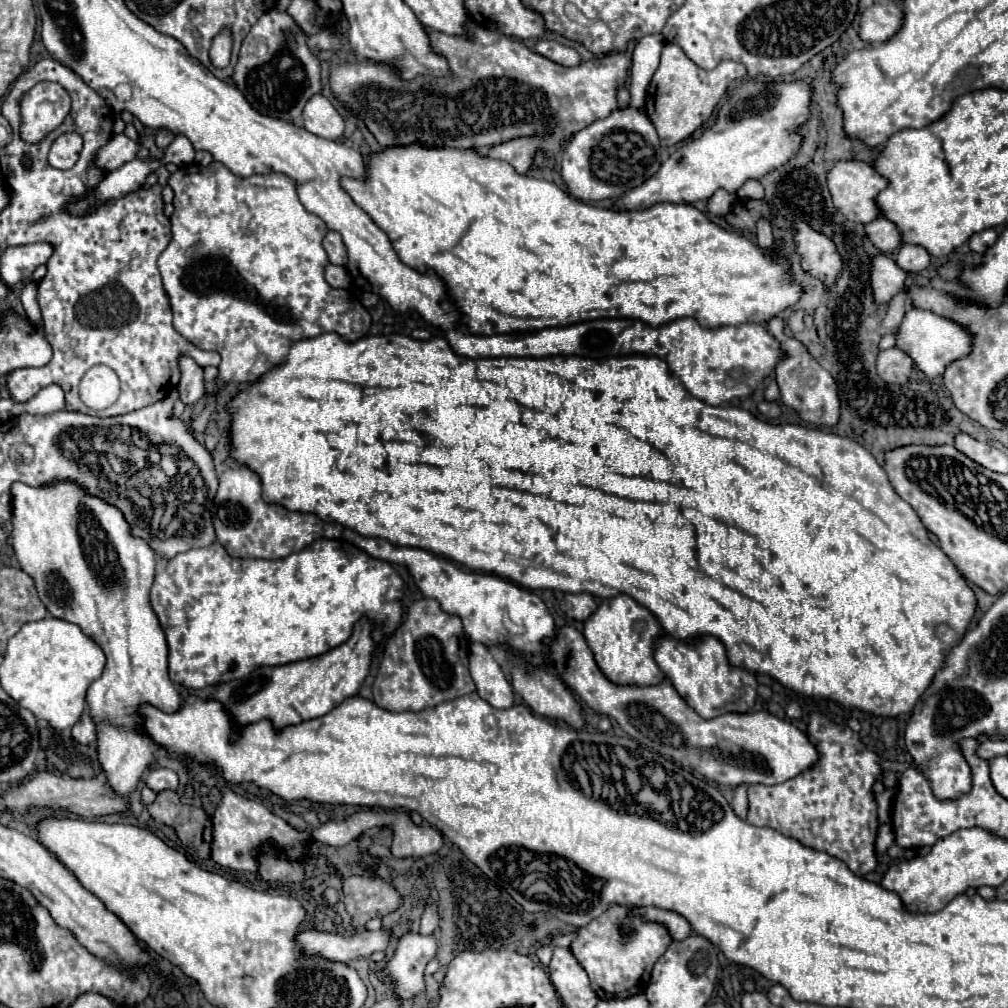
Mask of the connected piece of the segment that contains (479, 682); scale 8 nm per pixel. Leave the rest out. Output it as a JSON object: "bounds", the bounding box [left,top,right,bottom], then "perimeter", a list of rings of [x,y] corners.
{"bounds":[470,643,514,709],"perimeter":[[[482,643],[470,647],[470,675],[476,683],[478,695],[496,709],[510,709],[514,703],[512,685],[506,681],[500,665]]]}

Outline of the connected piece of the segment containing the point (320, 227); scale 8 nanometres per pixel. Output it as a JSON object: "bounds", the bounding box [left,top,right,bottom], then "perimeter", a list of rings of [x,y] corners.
{"bounds":[158,161,368,383],"perimeter":[[[212,161],[202,169],[198,163],[178,169],[170,175],[168,185],[174,189],[176,209],[170,217],[172,241],[160,255],[158,269],[170,297],[174,329],[192,345],[222,355],[218,381],[256,383],[284,361],[282,357],[296,341],[326,331],[338,333],[344,341],[356,341],[368,333],[368,311],[356,299],[350,299],[348,291],[332,289],[326,283],[324,269],[330,261],[322,249],[322,239],[328,227],[304,209],[290,177],[268,173],[242,179],[222,163]]]}

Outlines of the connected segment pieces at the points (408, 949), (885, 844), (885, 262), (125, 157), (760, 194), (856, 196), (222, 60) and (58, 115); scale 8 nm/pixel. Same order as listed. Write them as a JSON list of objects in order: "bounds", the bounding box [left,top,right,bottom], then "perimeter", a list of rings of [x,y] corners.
[{"bounds":[384,931,436,999],"perimeter":[[[406,931],[392,953],[392,957],[386,959],[384,971],[392,981],[394,995],[398,999],[414,999],[426,991],[426,981],[424,981],[424,969],[426,965],[436,957],[436,937],[434,935],[420,935],[416,931]]]},{"bounds":[876,825,894,853],"perimeter":[[[880,825],[878,837],[876,837],[876,851],[878,851],[878,853],[886,853],[892,843],[894,843],[892,827],[890,827],[890,825]]]},{"bounds":[870,255,906,303],"perimeter":[[[884,255],[872,259],[870,281],[872,281],[876,303],[888,303],[898,291],[904,289],[904,279],[906,279],[906,271],[900,269],[894,259]]]},{"bounds":[96,135,140,171],"perimeter":[[[114,135],[108,145],[104,145],[100,151],[98,151],[98,157],[96,157],[96,165],[106,169],[106,171],[114,171],[118,167],[122,167],[124,163],[132,161],[140,151],[140,143],[138,141],[132,141],[128,139],[126,135]]]},{"bounds":[738,179,764,201],"perimeter":[[[750,179],[738,189],[738,197],[744,199],[744,201],[750,201],[750,199],[760,199],[762,201],[764,199],[764,189],[762,189],[762,185],[758,181]]]},{"bounds":[828,161,888,223],"perimeter":[[[838,161],[830,171],[828,171],[828,189],[834,201],[834,207],[842,211],[850,221],[858,223],[870,223],[882,217],[882,211],[876,203],[876,195],[888,187],[888,179],[882,177],[872,165],[862,163],[862,161]]]},{"bounds":[210,31,232,67],"perimeter":[[[222,31],[214,41],[210,49],[210,59],[214,67],[226,67],[230,63],[230,51],[232,51],[232,39],[228,31]]]},{"bounds":[20,85,70,143],"perimeter":[[[36,85],[20,101],[20,137],[26,143],[42,141],[70,113],[70,95],[60,85]]]}]

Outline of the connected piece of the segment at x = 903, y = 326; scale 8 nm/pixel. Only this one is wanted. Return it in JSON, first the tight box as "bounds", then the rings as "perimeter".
{"bounds":[896,307,972,377],"perimeter":[[[908,307],[904,313],[904,319],[896,331],[896,347],[902,349],[916,367],[926,377],[938,377],[946,371],[946,367],[962,357],[968,357],[972,353],[972,335],[966,331],[964,325],[958,325],[956,321],[950,321],[948,317],[942,317],[934,311],[920,309],[920,307]]]}

